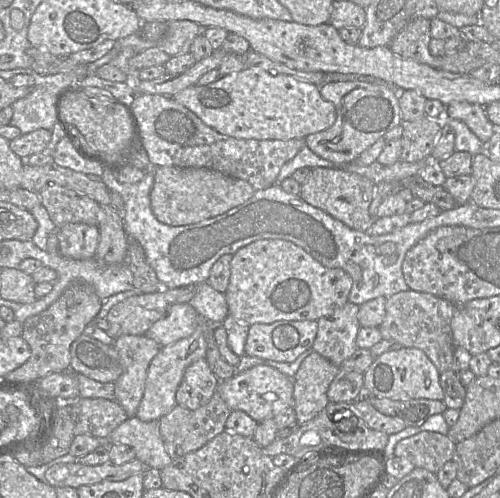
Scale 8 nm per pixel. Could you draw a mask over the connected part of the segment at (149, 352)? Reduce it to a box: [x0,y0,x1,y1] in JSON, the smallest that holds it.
[114,335,161,417]

